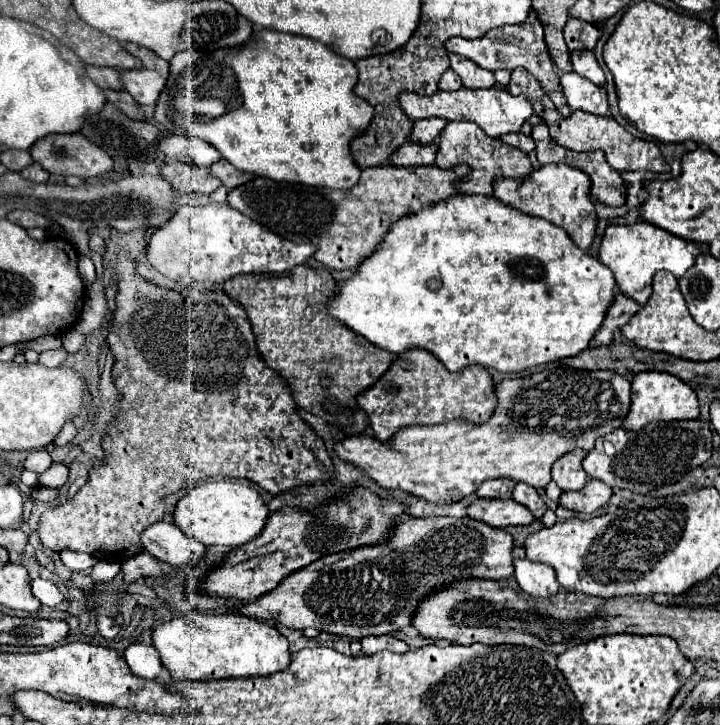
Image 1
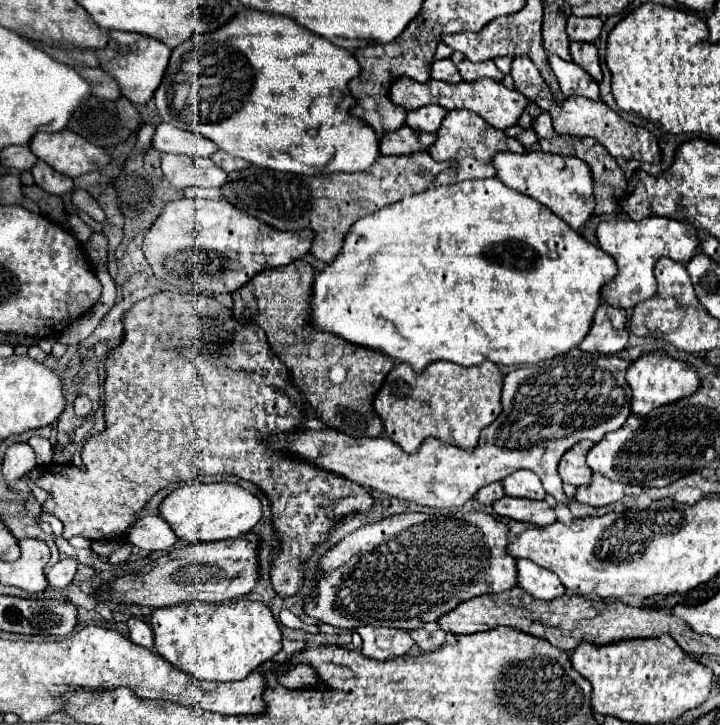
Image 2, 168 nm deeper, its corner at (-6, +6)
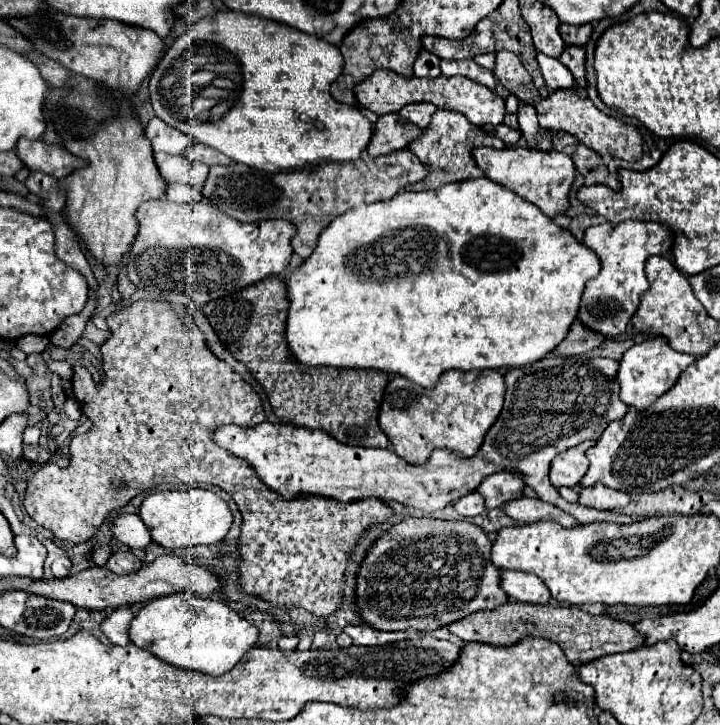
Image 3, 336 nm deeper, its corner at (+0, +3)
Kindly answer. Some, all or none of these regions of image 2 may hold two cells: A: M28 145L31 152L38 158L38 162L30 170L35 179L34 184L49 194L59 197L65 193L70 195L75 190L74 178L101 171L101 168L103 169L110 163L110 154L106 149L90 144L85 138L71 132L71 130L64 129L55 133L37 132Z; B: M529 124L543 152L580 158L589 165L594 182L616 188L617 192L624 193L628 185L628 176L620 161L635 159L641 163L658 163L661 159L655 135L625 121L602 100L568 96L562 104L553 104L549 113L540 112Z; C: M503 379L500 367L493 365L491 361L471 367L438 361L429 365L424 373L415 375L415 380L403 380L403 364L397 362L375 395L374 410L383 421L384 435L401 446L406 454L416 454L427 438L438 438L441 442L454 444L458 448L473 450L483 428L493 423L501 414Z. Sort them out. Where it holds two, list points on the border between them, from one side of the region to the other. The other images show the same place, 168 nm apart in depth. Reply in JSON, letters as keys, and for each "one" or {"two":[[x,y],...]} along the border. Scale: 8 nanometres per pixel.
{"A":{"two":[[38,160],[45,161],[60,173],[73,178]]},"B":{"two":[[548,113],[552,129],[556,133],[594,137],[614,157],[620,160]]},"C":"one"}

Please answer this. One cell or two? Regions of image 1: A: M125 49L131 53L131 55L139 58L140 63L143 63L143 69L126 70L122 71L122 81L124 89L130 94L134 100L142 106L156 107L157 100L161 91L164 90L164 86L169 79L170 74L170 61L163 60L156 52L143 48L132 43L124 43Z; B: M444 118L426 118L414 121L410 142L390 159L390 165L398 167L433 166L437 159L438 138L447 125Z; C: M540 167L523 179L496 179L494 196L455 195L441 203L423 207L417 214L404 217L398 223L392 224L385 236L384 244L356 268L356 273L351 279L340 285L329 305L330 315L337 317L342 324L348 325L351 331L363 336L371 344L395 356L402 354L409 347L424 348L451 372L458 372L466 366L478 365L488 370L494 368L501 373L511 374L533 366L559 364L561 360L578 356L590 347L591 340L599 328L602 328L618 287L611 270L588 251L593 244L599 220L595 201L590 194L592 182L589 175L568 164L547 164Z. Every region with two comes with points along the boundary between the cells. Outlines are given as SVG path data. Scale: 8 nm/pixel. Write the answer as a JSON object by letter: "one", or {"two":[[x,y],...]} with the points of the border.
{"A":"one","B":{"two":[[410,141],[423,144],[436,142]]},"C":{"two":[[493,197],[524,213],[537,215],[554,223],[576,245],[587,251]]}}

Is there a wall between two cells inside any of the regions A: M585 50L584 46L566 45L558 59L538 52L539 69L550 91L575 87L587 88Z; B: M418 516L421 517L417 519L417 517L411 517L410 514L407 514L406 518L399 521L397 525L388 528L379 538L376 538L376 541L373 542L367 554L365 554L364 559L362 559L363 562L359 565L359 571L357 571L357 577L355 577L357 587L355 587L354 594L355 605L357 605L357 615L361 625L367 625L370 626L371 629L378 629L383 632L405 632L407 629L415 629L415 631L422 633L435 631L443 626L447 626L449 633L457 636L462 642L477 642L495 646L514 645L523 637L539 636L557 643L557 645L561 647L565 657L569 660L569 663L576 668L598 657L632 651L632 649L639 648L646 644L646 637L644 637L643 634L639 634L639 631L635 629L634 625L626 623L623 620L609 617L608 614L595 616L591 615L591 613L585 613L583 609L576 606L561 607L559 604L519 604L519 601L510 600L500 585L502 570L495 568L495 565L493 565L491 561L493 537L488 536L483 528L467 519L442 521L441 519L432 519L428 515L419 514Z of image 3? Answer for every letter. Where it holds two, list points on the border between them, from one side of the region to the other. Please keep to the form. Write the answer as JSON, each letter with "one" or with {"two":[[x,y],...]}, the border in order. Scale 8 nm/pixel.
{"A":{"two":[[558,58],[574,78],[576,86]]},"B":{"two":[[509,600],[491,609],[472,612],[460,619],[453,620],[447,626]]}}

